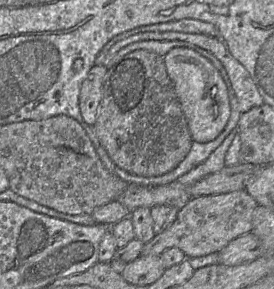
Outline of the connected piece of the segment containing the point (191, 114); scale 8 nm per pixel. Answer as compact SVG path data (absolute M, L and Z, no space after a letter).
M188 48L171 49L164 56L164 63L193 141L212 141L223 131L230 117L228 90L219 71L210 60Z

